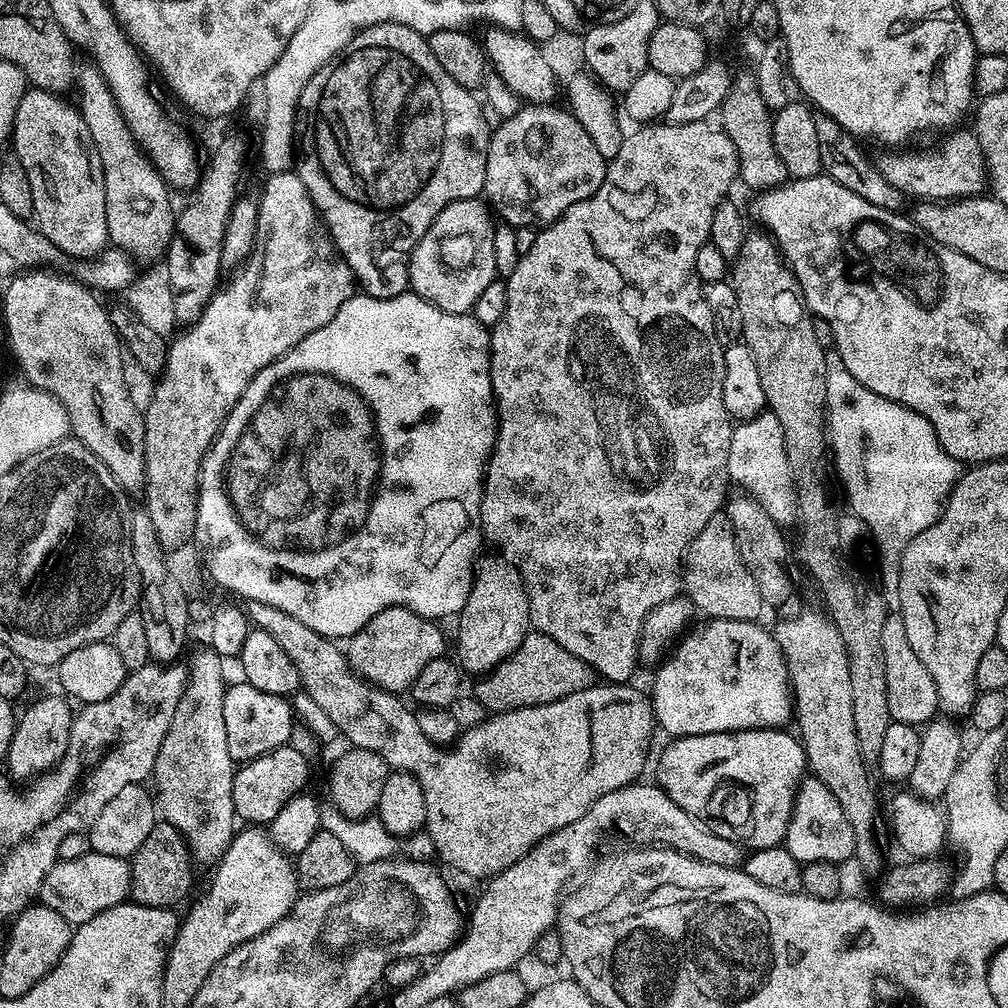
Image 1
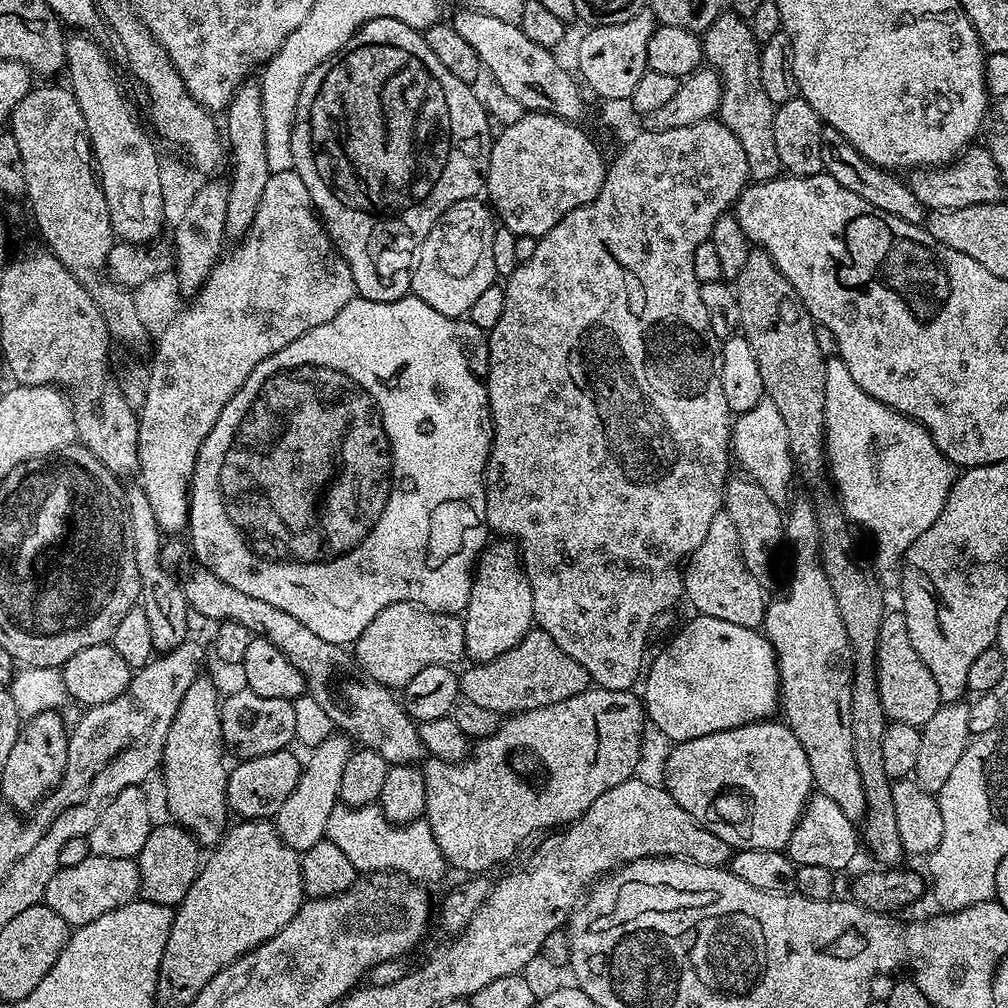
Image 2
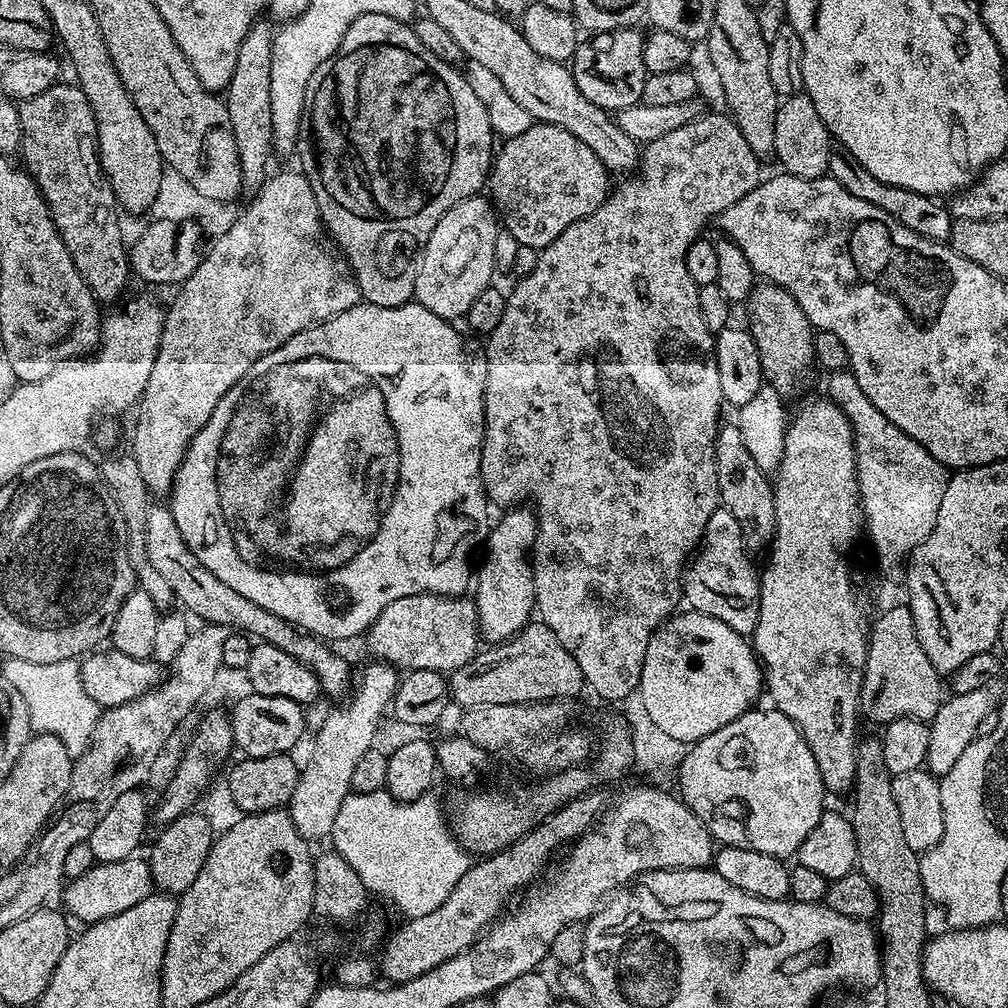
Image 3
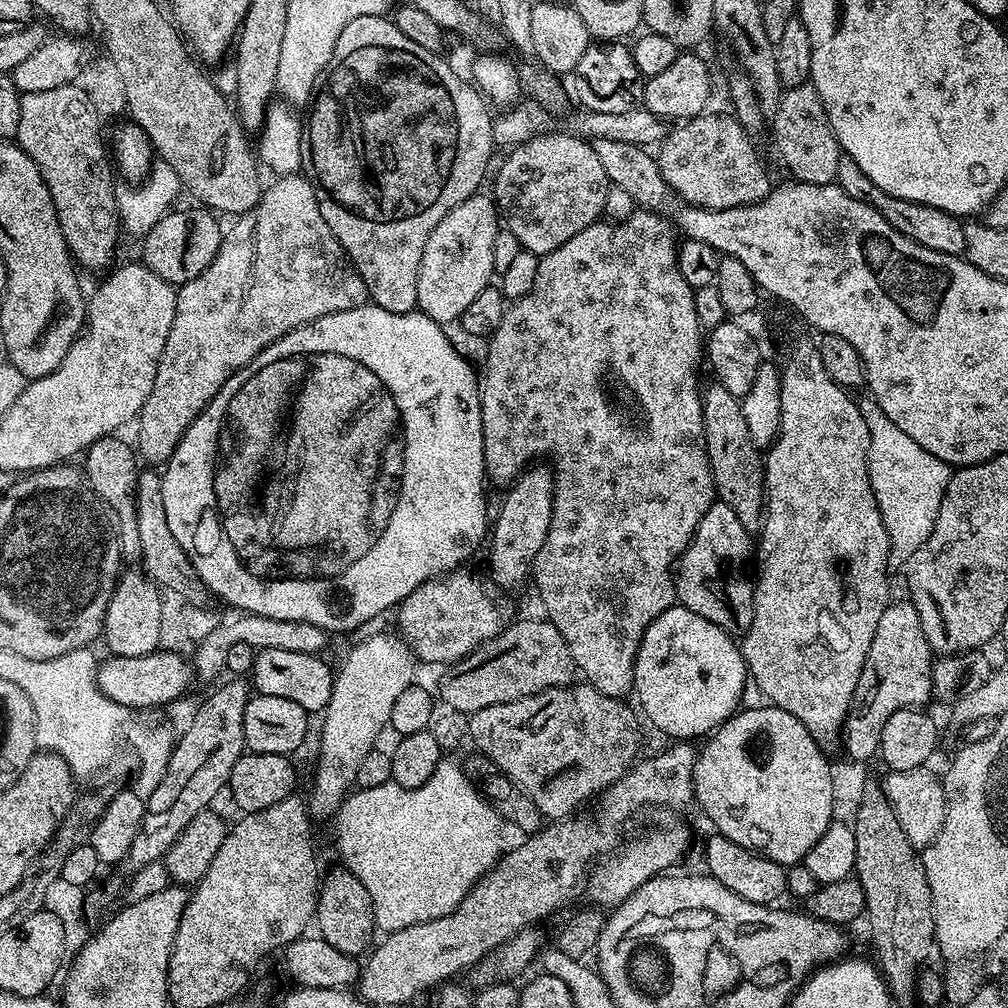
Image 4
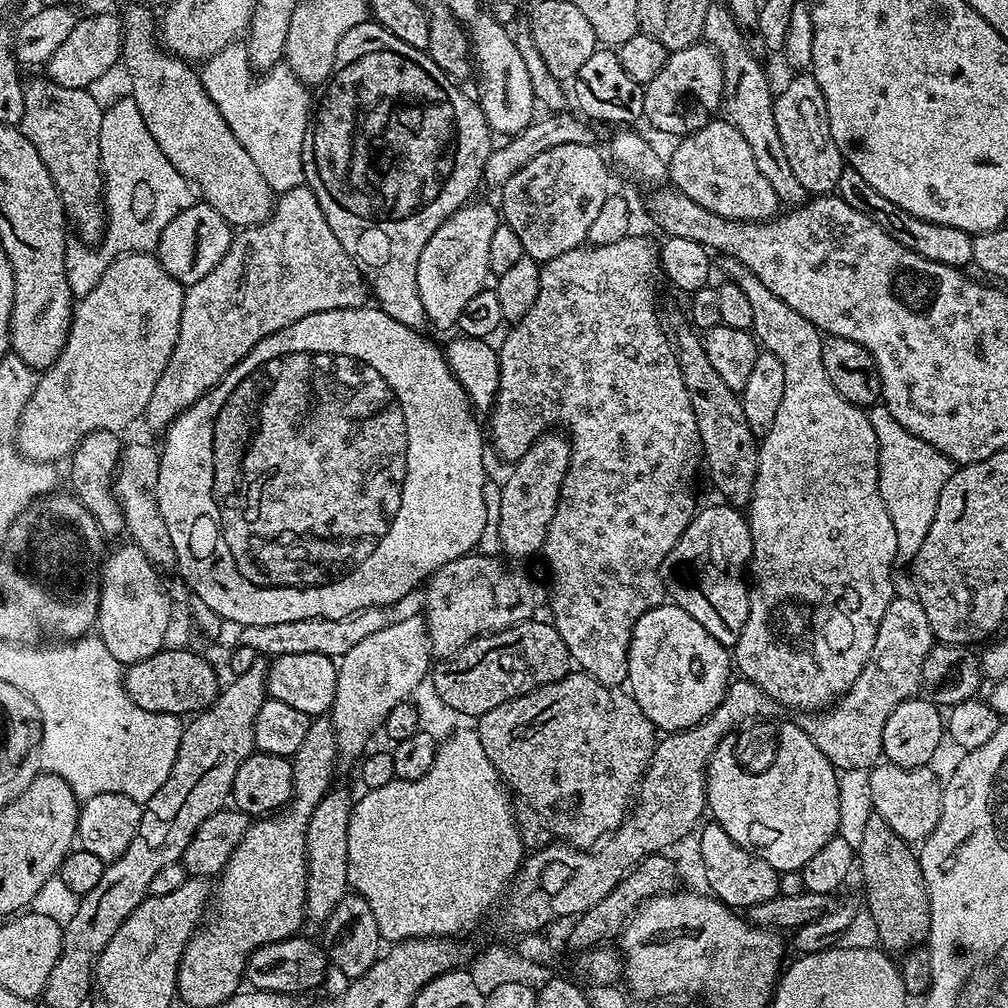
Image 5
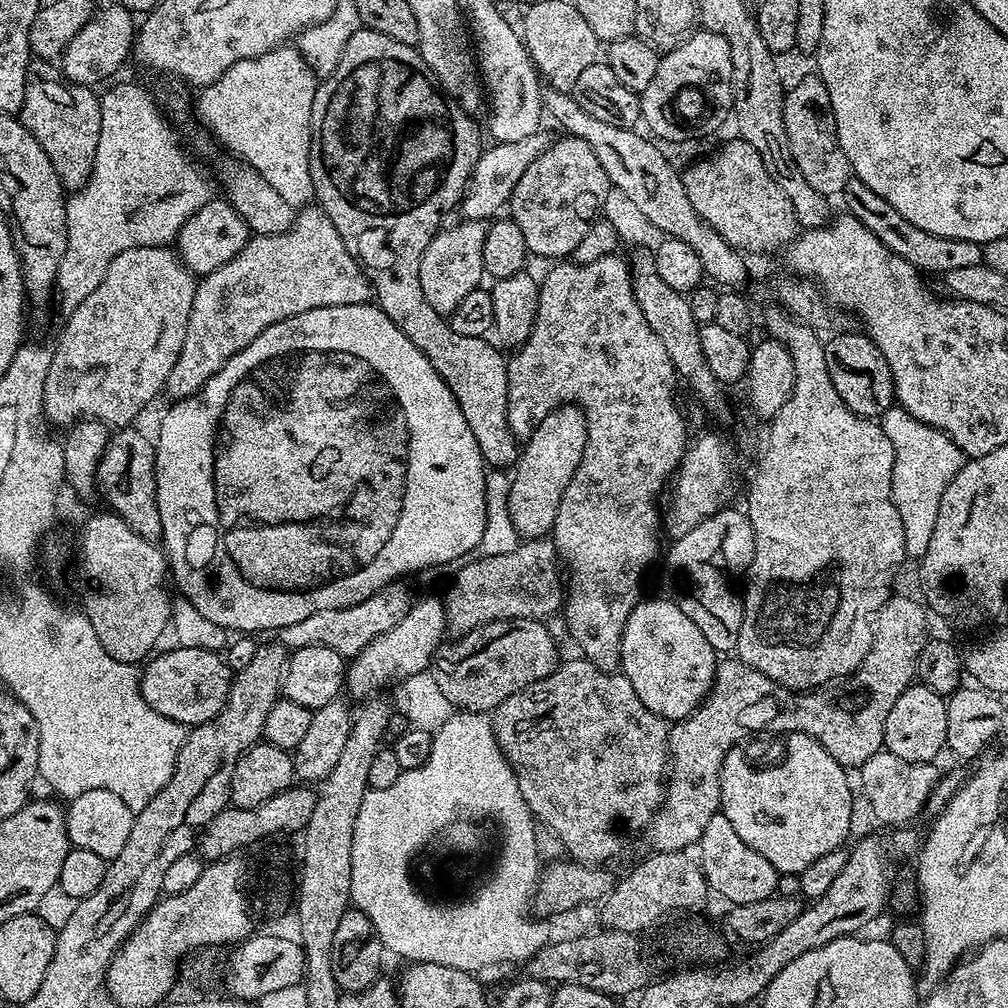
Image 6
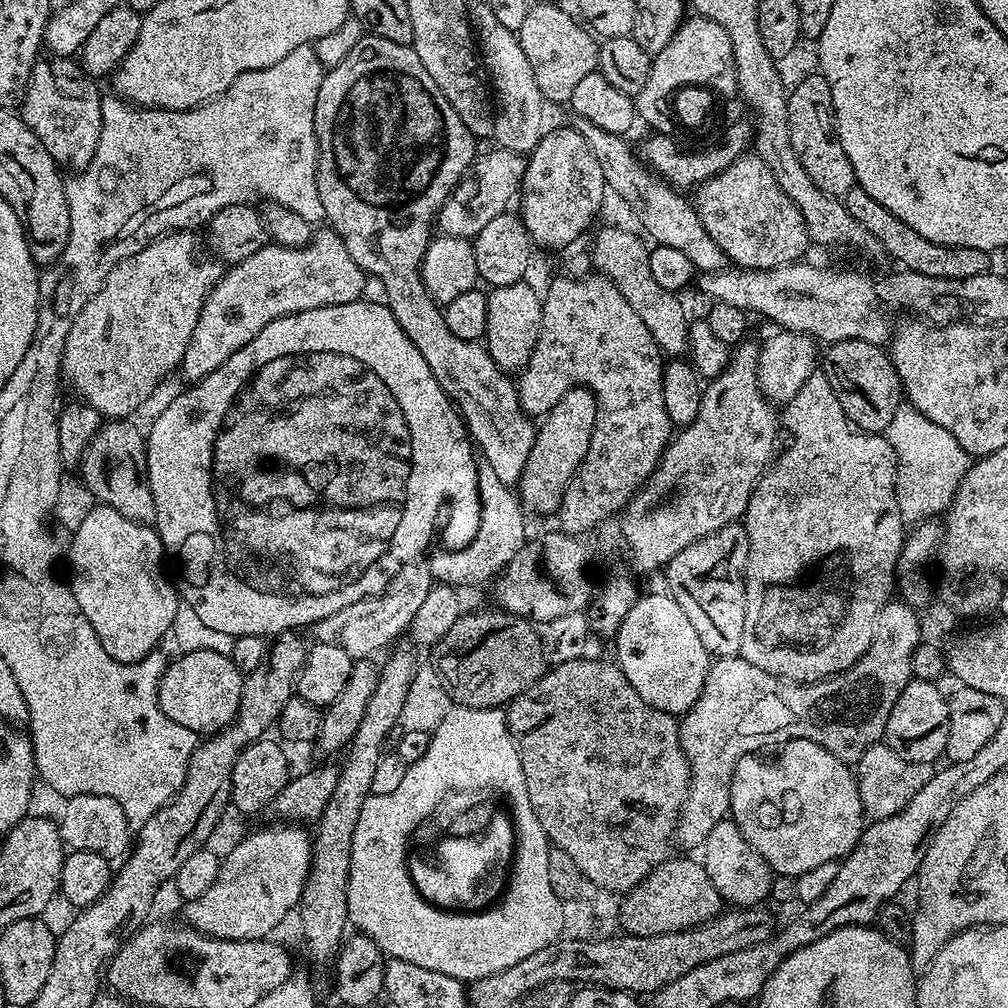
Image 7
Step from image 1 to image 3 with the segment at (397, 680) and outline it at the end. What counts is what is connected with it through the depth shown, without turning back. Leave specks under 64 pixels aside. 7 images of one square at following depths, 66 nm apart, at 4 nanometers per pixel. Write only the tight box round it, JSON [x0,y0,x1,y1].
[366,593,482,674]

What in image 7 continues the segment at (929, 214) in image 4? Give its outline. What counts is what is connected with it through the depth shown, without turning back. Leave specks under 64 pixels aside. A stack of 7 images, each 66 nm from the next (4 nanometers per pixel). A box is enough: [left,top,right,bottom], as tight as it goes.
[842,186,989,280]

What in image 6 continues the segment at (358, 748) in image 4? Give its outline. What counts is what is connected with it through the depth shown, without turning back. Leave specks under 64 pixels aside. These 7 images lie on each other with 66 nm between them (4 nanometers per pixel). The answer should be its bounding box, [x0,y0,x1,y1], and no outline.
[346,596,447,698]

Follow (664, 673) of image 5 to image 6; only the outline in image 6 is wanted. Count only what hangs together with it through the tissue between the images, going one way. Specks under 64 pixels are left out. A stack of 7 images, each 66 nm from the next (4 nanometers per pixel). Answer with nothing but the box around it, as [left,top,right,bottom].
[620,599,718,722]

